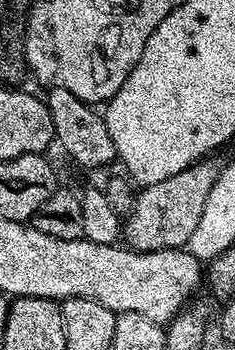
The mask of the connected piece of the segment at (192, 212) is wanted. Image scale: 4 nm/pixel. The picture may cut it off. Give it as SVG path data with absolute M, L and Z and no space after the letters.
M201 160L192 163L187 170L178 172L178 176L170 176L167 180L158 180L158 184L143 187L137 193L131 212L123 219L123 241L131 249L141 252L145 250L178 250L187 247L188 242L194 236L194 228L198 228L202 207L206 204L206 196L210 196L210 188L214 188L217 173L217 164L212 163L212 160Z

